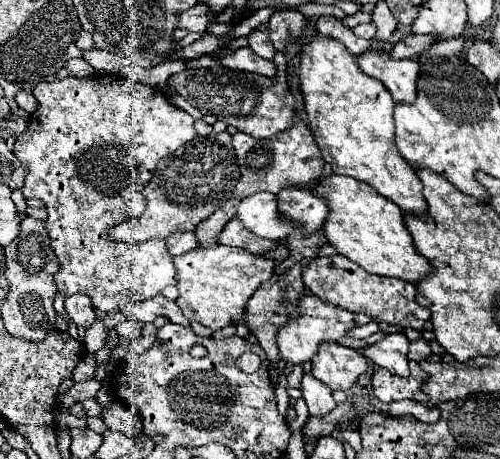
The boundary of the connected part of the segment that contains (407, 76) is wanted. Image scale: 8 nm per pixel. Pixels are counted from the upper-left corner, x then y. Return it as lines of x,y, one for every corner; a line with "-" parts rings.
369,50
357,58
359,68
385,84
395,102
415,100
415,84
419,74
419,62
415,60
393,60
387,50

